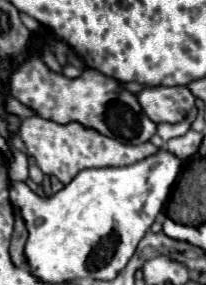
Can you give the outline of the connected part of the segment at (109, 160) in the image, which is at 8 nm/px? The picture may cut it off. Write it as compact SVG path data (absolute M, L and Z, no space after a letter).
M41 116L25 118L19 128L19 136L25 140L27 154L37 160L39 168L45 174L57 176L63 184L67 184L75 176L75 172L79 172L79 170L103 168L103 166L129 166L129 164L135 164L147 156L153 156L159 150L151 142L145 142L139 146L121 144L119 140L107 138L93 128L85 128L79 122L57 124L53 120L45 120Z

